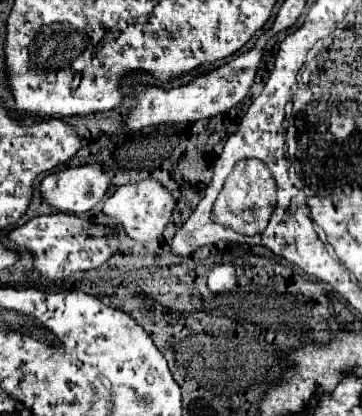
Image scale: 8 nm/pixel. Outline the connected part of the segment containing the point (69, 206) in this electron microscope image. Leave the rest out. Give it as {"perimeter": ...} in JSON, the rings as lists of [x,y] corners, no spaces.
{"perimeter":[[[99,162],[53,172],[53,174],[49,174],[41,182],[43,200],[49,206],[53,206],[55,210],[67,212],[67,214],[83,214],[83,212],[89,212],[91,208],[95,208],[103,200],[103,196],[105,196],[105,192],[109,188],[111,188],[111,178],[105,174],[105,168]]]}

